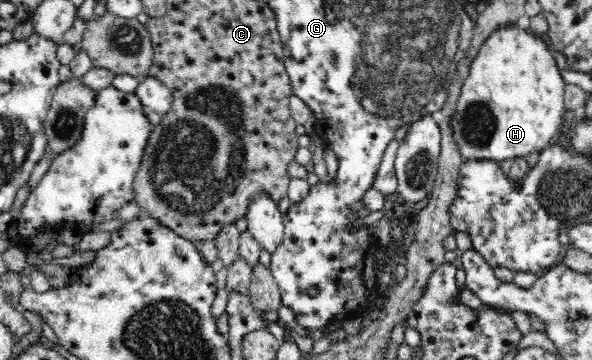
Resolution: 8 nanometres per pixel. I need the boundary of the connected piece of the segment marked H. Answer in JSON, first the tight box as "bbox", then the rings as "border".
{"bbox":[451,24,566,164],"border":[[[506,24],[506,26],[498,26],[496,30],[490,32],[490,36],[484,40],[484,44],[480,46],[474,60],[469,66],[469,73],[461,88],[460,96],[457,100],[456,110],[451,118],[453,128],[453,137],[458,143],[462,158],[476,158],[476,160],[492,160],[500,164],[505,158],[526,157],[535,151],[542,151],[550,146],[557,134],[559,133],[560,123],[566,110],[564,109],[564,79],[560,75],[560,69],[556,65],[556,60],[552,57],[552,49],[542,40],[538,33],[531,32],[530,29],[522,29],[516,24]]]}

